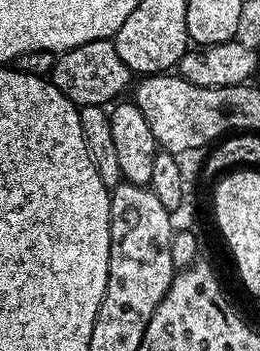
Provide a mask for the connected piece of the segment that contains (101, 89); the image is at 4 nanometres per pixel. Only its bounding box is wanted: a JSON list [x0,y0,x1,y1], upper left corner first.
[50,38,134,108]

